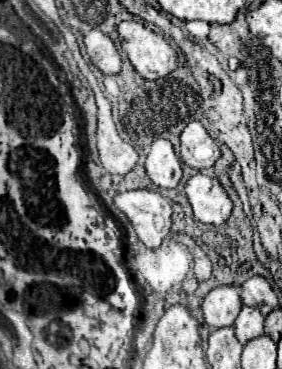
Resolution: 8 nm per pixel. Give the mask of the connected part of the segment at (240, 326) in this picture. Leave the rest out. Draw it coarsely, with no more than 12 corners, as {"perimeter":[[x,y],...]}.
{"perimeter":[[244,306],[234,322],[242,344],[264,336],[264,314]]}

